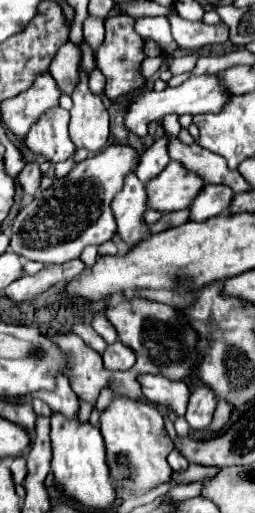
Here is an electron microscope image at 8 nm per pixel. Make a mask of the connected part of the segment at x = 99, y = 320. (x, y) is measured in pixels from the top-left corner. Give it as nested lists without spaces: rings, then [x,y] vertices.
[[[96,312],[94,318],[92,318],[92,328],[108,342],[108,344],[114,344],[118,340],[116,336],[116,328],[108,322],[108,318],[104,316],[104,312]]]

